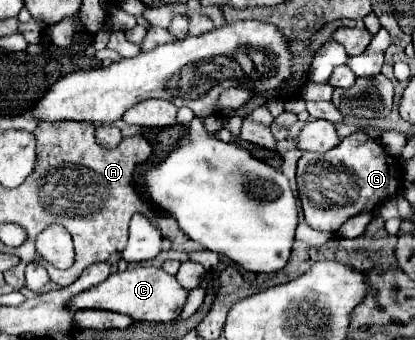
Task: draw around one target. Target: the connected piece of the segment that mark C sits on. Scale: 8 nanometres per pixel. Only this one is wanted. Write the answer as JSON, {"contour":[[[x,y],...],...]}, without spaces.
{"contour":[[[132,268],[124,272],[110,274],[102,284],[88,288],[86,292],[80,292],[70,300],[70,308],[74,310],[112,310],[118,314],[132,316],[134,321],[170,322],[176,320],[184,302],[186,302],[188,290],[184,290],[178,280],[170,274],[166,274],[162,268]]]}

